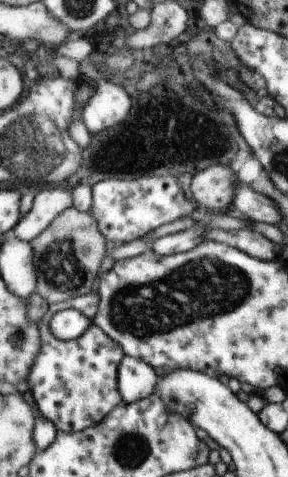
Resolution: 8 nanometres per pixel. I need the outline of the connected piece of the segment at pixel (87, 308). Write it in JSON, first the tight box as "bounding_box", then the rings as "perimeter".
{"bounding_box":[27,292,126,432],"perimeter":[[[100,292],[77,296],[49,305],[46,316],[38,323],[42,350],[32,366],[27,383],[42,416],[52,420],[60,432],[80,432],[93,427],[124,402],[118,384],[120,363],[126,356],[124,348],[108,336],[96,322],[92,322],[86,332],[74,340],[58,340],[51,329],[52,319],[60,311],[76,309],[82,311],[90,320],[94,320],[100,312],[100,305]]]}

